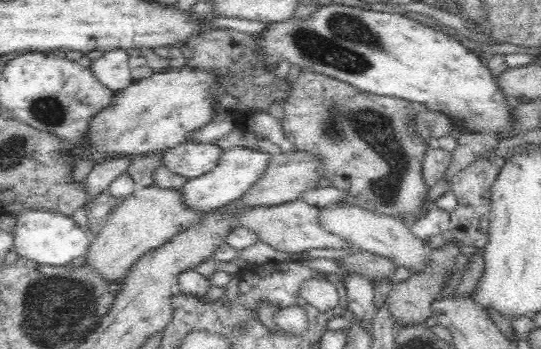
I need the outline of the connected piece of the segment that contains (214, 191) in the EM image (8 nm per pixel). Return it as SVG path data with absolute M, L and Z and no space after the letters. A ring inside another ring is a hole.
M242 147L221 152L211 171L184 183L179 192L178 205L182 206L182 210L188 210L190 214L198 215L224 207L227 203L246 194L246 191L263 173L268 157L268 154L262 153L260 150L250 150Z

